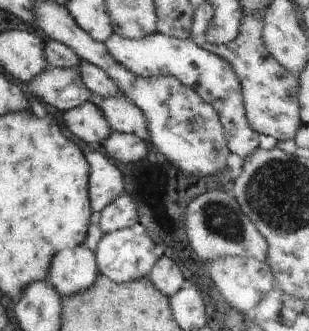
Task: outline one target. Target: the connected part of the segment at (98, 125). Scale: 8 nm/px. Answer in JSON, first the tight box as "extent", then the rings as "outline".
{"extent":[62,101,113,144],"outline":[[[86,101],[62,114],[62,124],[80,140],[88,144],[102,143],[113,131],[103,112],[94,104]]]}

